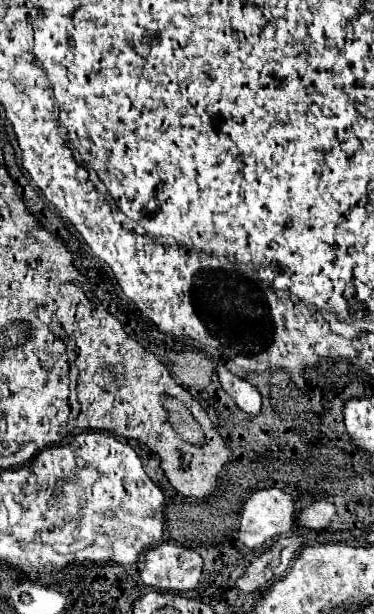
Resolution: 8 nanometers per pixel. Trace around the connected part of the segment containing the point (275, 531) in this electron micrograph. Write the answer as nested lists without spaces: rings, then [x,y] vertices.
[[[279,488],[253,492],[251,498],[243,504],[237,538],[247,548],[259,548],[267,538],[293,530],[295,518],[295,498],[289,492]]]

